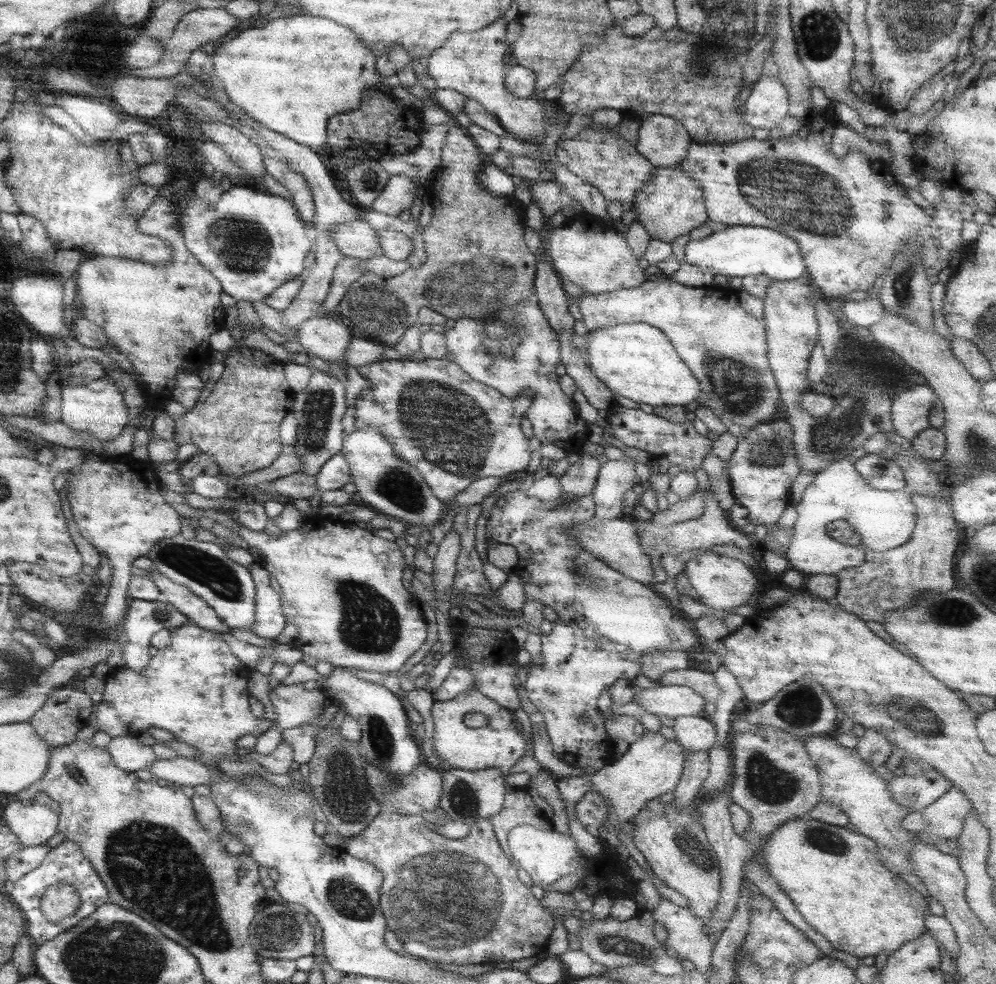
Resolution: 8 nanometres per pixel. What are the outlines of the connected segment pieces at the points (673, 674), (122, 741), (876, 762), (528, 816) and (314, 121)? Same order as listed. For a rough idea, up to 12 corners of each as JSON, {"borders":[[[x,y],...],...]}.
{"borders":[[[668,671],[657,682],[692,688],[706,702],[722,694],[711,672]],[[137,736],[112,738],[106,751],[133,773],[158,760]],[[868,728],[855,746],[870,767],[882,766],[894,746]],[[506,789],[502,811],[488,820],[501,849],[527,824],[544,831],[553,823],[526,790]],[[320,16],[250,28],[212,56],[230,103],[315,151],[381,83]]]}

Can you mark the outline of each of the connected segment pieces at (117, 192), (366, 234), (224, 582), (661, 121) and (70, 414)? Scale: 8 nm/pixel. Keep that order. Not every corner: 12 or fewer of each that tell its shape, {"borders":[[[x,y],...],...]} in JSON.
{"borders":[[[24,102],[5,186],[58,249],[168,264],[124,206],[127,142],[80,146]],[[364,218],[333,228],[346,257],[383,254],[377,231]],[[181,533],[156,542],[154,569],[208,603],[253,628],[248,567]],[[640,119],[637,151],[656,168],[683,161],[694,141],[679,120]],[[109,379],[61,387],[61,422],[114,439],[134,411]]]}

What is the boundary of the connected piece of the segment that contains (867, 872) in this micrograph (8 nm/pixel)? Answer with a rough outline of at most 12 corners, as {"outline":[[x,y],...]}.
{"outline":[[792,819],[758,856],[861,961],[926,932],[928,898],[863,834]]}

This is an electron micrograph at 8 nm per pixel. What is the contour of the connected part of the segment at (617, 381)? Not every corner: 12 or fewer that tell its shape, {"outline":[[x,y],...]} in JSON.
{"outline":[[658,328],[585,332],[613,394],[695,406],[700,383]]}

